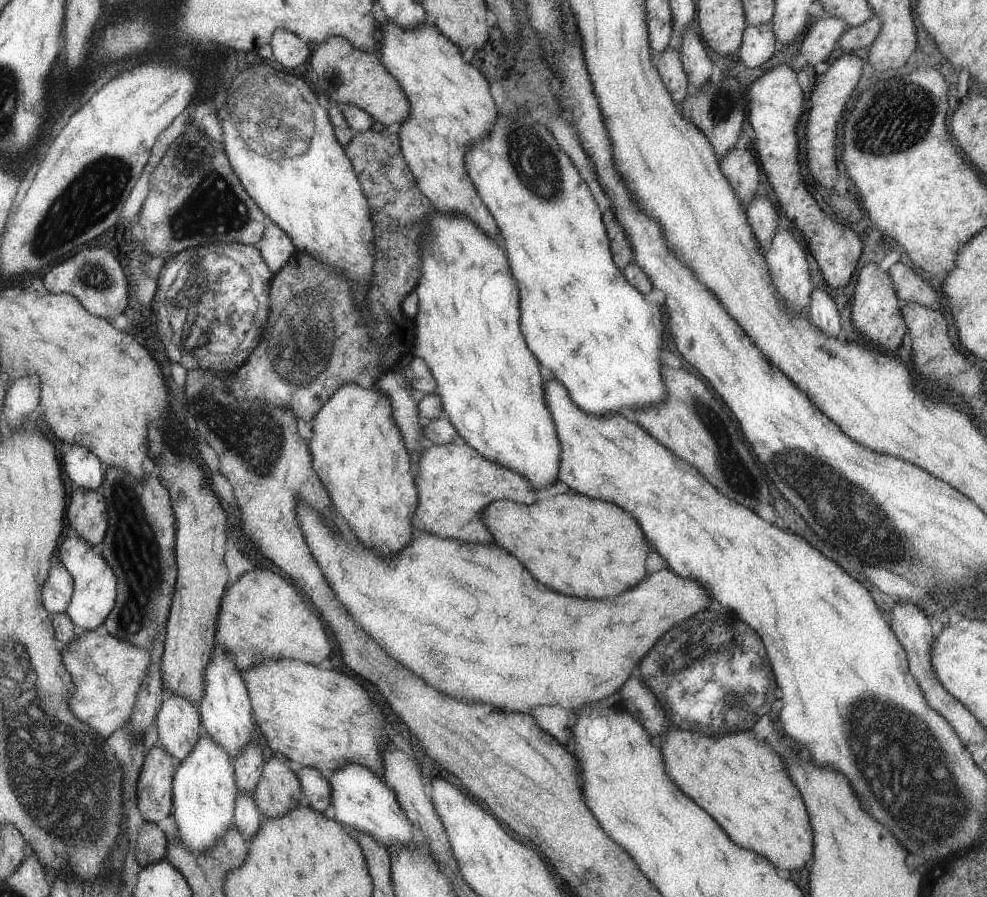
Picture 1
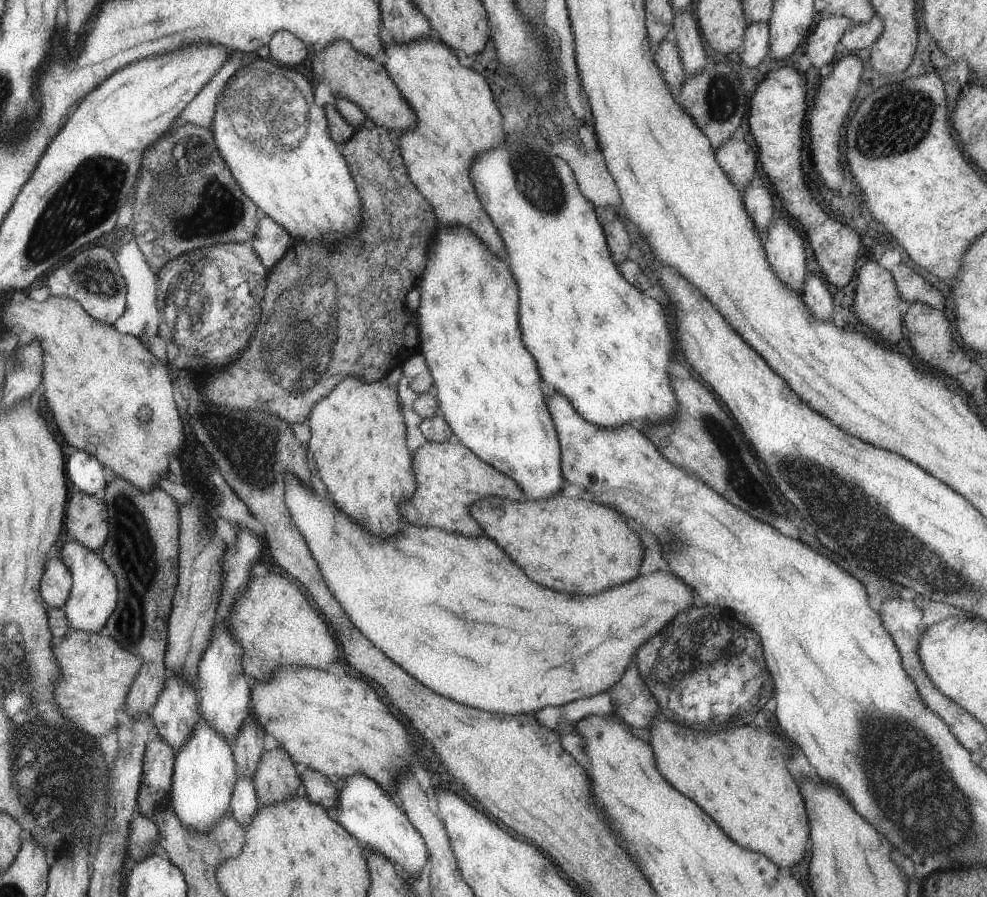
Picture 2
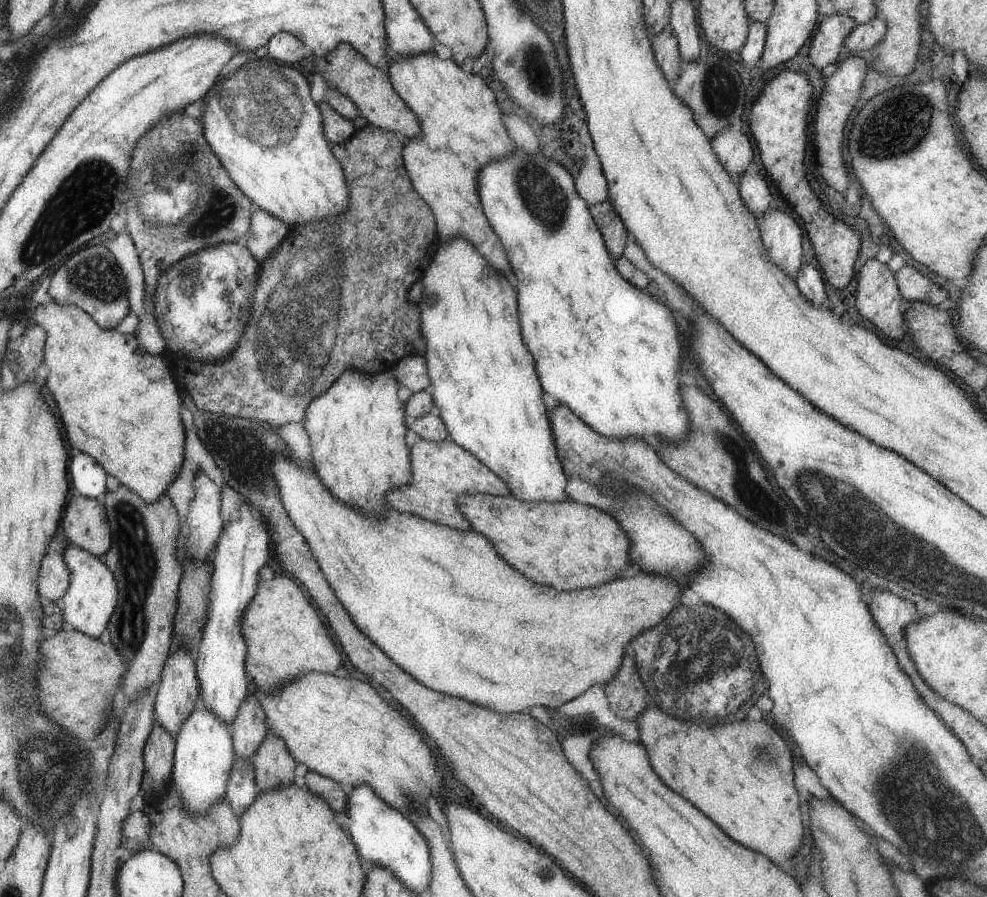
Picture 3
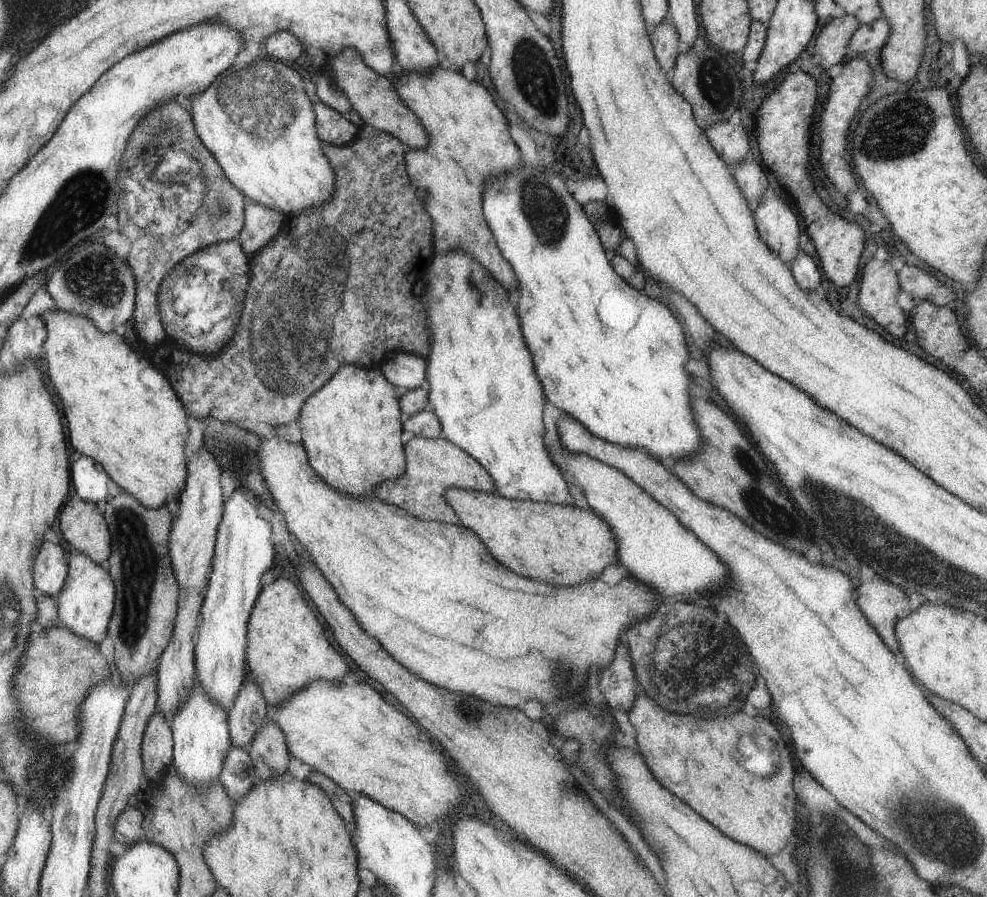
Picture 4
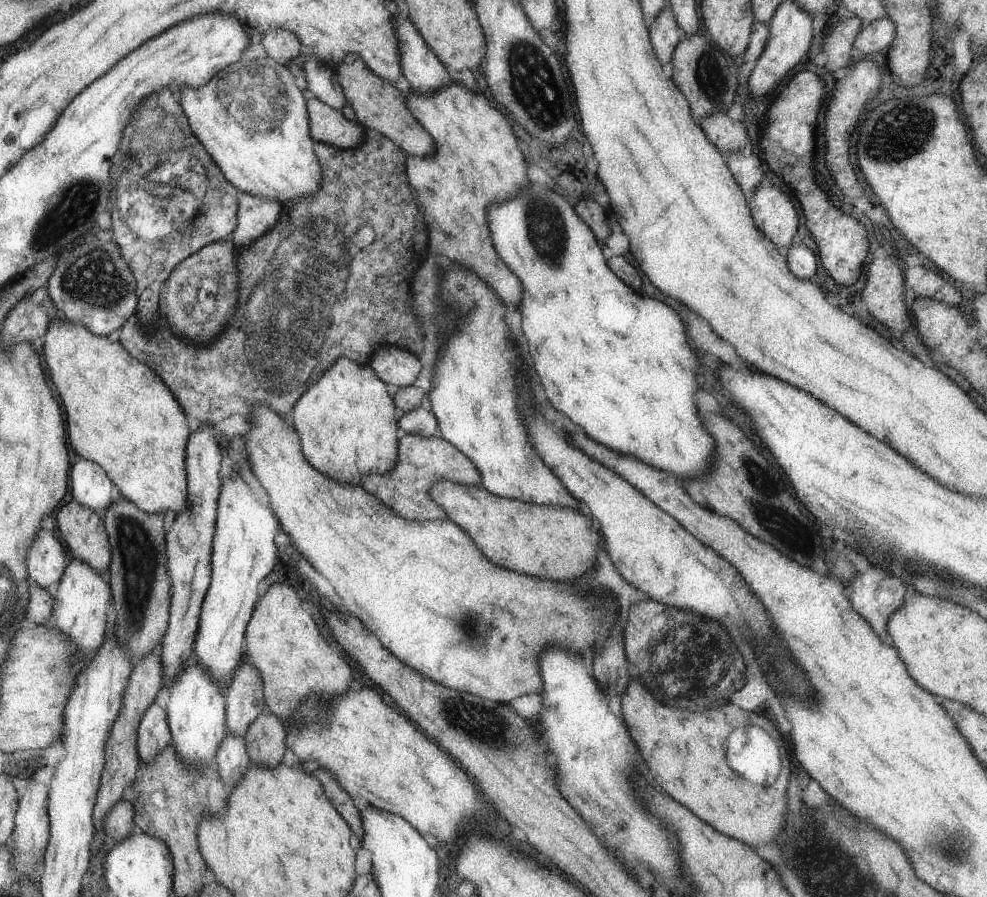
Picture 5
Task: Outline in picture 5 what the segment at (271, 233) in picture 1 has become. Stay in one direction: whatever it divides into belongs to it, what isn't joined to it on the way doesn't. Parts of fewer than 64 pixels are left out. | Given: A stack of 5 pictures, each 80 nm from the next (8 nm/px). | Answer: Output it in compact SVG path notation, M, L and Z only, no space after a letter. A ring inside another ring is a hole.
M240 193L239 222L232 242L238 249L248 249L257 238L268 233L277 224L280 214L282 205L279 202Z

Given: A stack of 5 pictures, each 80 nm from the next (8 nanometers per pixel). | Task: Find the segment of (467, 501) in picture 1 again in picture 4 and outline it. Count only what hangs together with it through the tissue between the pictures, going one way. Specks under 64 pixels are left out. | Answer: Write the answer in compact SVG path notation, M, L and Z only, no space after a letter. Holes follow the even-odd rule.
M422 411L413 414L403 423L403 430L414 432L416 436L404 447L405 473L401 479L384 481L378 485L374 490L378 499L397 506L423 521L461 525L458 515L455 514L445 497L449 488L496 494L495 482L490 473L474 457L443 438L440 421L433 412Z

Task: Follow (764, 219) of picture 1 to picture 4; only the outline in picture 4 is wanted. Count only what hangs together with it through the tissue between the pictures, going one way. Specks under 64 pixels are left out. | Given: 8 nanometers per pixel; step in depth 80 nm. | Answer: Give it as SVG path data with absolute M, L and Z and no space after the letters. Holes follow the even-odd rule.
M752 157L736 163L731 168L738 188L742 190L750 210L754 212L759 202L770 191L766 172L762 170L758 159Z

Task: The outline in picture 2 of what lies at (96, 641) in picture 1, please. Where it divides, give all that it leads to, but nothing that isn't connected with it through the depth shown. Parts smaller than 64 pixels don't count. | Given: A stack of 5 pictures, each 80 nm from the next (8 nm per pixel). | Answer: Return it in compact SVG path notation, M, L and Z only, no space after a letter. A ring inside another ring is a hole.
M72 628L63 639L56 642L54 654L61 667L61 677L55 682L53 697L61 713L72 724L75 724L77 729L94 738L106 736L115 730L118 724L116 712L120 708L125 708L130 689L133 688L133 682L136 681L138 673L141 672L142 659L133 651L126 650L126 647L110 636L101 636L99 633L89 633Z

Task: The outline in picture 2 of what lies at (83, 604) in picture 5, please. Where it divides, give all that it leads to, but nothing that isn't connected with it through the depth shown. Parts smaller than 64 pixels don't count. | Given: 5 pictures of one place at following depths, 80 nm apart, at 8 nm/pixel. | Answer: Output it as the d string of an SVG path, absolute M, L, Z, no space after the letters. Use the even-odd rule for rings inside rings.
M71 540L62 546L63 562L73 575L73 588L69 594L69 600L63 606L65 614L69 617L72 629L78 629L89 633L98 633L106 626L120 599L120 591L117 586L117 577L113 569L100 558L96 552L92 552L81 542Z

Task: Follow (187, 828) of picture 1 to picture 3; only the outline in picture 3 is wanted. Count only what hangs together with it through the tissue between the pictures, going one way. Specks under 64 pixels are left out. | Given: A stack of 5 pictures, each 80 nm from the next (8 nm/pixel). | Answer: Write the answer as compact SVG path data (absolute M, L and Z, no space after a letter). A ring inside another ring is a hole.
M204 705L195 711L175 736L176 755L173 761L173 785L182 804L193 815L204 815L227 796L227 786L236 756L231 728Z

